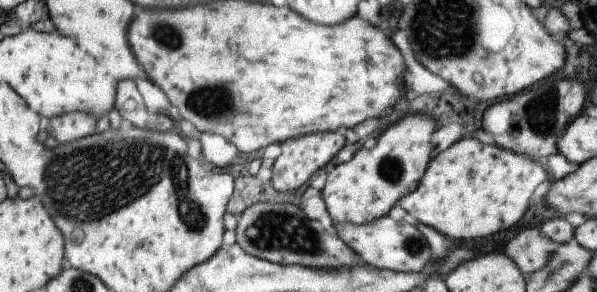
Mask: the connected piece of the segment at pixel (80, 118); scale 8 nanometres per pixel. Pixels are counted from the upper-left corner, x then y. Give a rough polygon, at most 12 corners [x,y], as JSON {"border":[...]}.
{"border":[[84,112],[46,121],[58,145],[96,133],[98,118]]}

